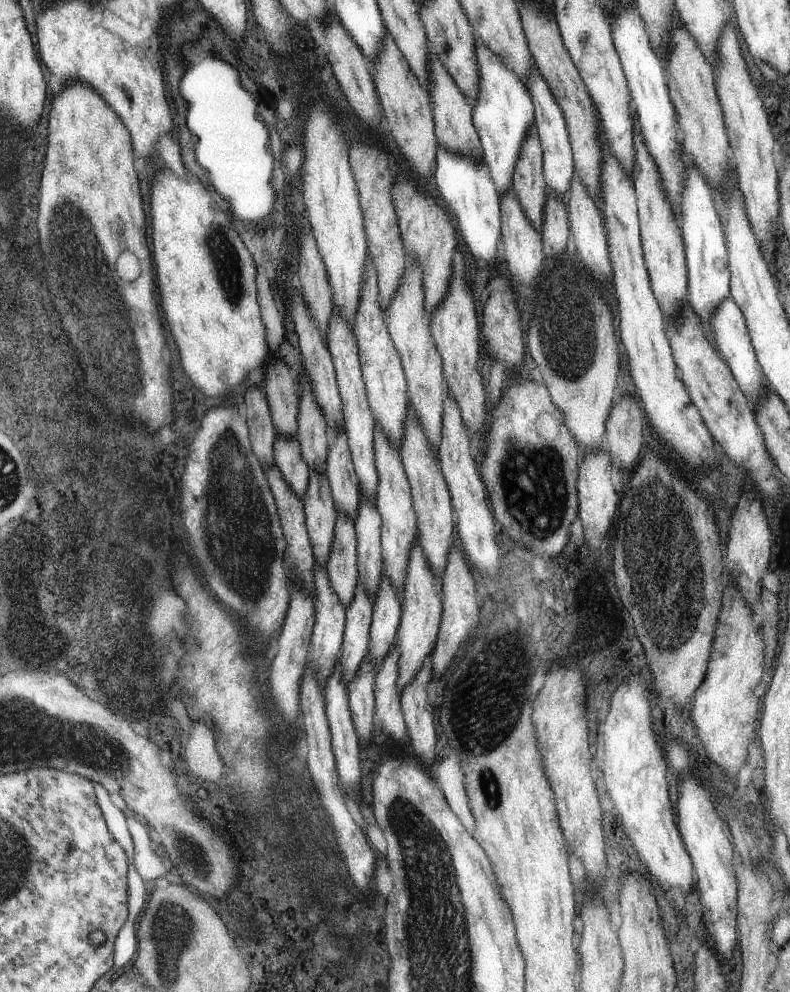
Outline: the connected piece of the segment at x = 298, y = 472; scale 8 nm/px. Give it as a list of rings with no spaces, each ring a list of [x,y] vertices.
[[[277,436],[274,460],[290,490],[294,490],[294,494],[302,501],[308,488],[309,468],[302,458],[297,436]]]

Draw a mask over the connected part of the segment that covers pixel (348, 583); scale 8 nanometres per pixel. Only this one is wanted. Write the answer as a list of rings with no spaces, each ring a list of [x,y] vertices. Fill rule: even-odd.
[[[337,512],[336,537],[326,570],[330,578],[330,586],[338,594],[338,600],[342,606],[349,608],[354,594],[357,594],[360,572],[358,571],[357,559],[357,530],[350,518]]]

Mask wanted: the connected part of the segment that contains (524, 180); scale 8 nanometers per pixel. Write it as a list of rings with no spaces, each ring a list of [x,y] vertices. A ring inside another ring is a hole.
[[[536,123],[530,128],[526,141],[522,144],[512,184],[526,218],[530,218],[536,232],[541,233],[548,188],[545,180],[544,151]]]

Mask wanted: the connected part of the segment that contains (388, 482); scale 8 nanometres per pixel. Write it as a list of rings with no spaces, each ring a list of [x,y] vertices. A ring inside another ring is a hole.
[[[374,426],[374,452],[378,471],[378,488],[376,488],[376,510],[381,520],[381,544],[383,574],[390,584],[399,591],[402,598],[406,576],[409,570],[410,550],[413,550],[417,536],[417,512],[413,506],[413,491],[410,488],[401,454],[390,446],[390,438],[382,432],[380,426]]]

